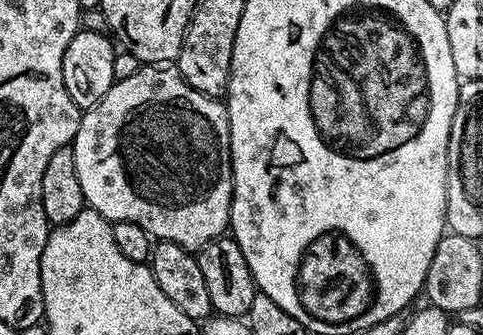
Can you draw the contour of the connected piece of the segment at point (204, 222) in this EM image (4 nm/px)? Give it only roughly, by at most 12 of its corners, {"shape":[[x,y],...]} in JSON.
{"shape":[[141,66],[80,115],[86,207],[156,241],[228,231],[222,99]]}

